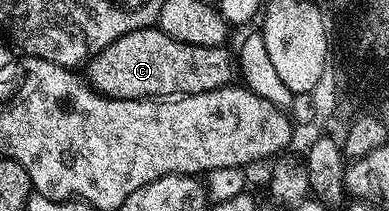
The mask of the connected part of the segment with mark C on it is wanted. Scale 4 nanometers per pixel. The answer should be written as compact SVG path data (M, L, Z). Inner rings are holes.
M160 27L136 28L120 36L111 46L88 61L87 83L112 100L148 100L194 96L219 90L235 76L235 60L228 47L191 46L162 32Z

